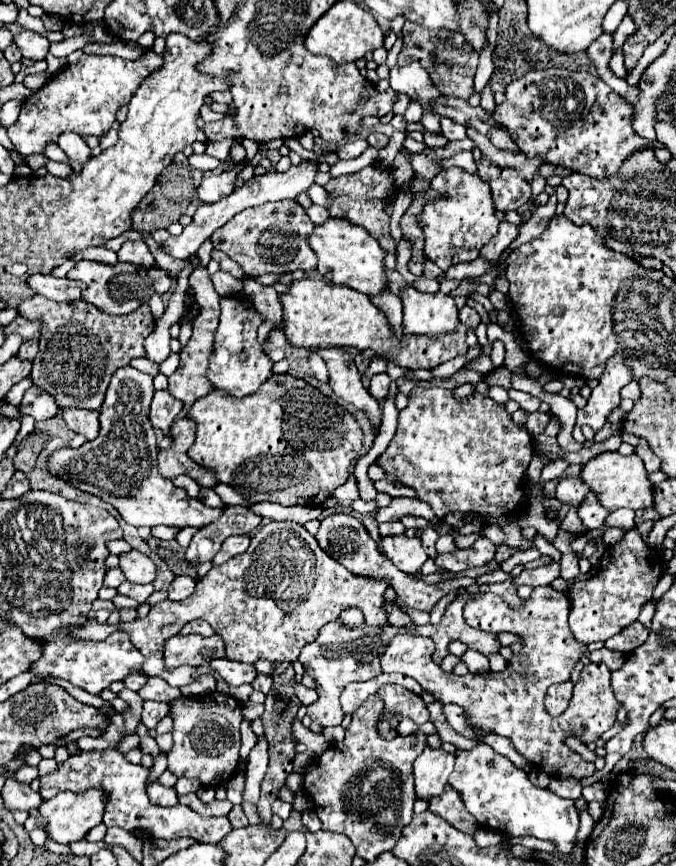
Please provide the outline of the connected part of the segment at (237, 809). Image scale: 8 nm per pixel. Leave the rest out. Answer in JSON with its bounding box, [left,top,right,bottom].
[228,806,248,828]

